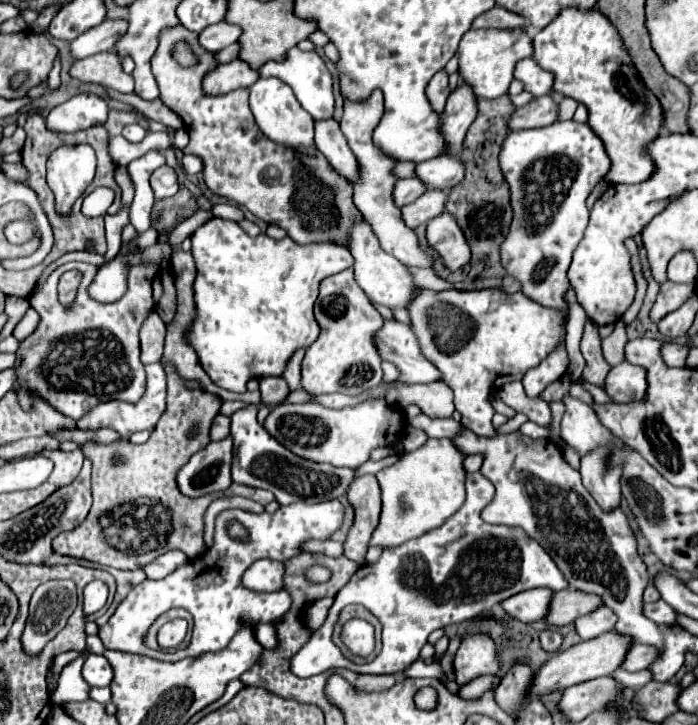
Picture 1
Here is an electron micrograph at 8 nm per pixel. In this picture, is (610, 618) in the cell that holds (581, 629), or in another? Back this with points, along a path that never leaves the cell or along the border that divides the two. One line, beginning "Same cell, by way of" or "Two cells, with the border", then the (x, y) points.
Same cell, by way of (595, 628)

